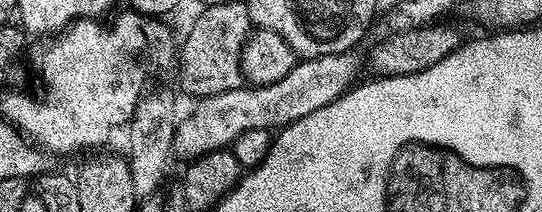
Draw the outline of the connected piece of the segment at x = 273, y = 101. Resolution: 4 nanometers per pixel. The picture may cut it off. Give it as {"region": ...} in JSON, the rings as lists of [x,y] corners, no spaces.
{"region":[[[352,50],[301,59],[287,77],[271,85],[242,85],[227,93],[204,96],[193,115],[176,124],[173,149],[189,161],[207,151],[228,148],[235,137],[239,137],[239,133],[247,133],[247,129],[280,129],[299,121],[299,117],[307,117],[307,113],[315,113],[315,109],[323,109],[323,105],[331,105],[331,101],[344,95],[358,82],[357,74],[361,67],[363,71],[363,59],[357,54],[356,50]]]}

